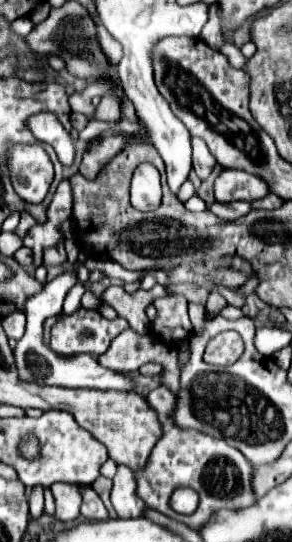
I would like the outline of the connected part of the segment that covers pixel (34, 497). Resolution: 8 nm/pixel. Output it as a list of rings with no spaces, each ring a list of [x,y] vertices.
[[[35,486],[31,490],[29,508],[31,508],[31,516],[39,516],[39,512],[43,512],[43,486]]]

